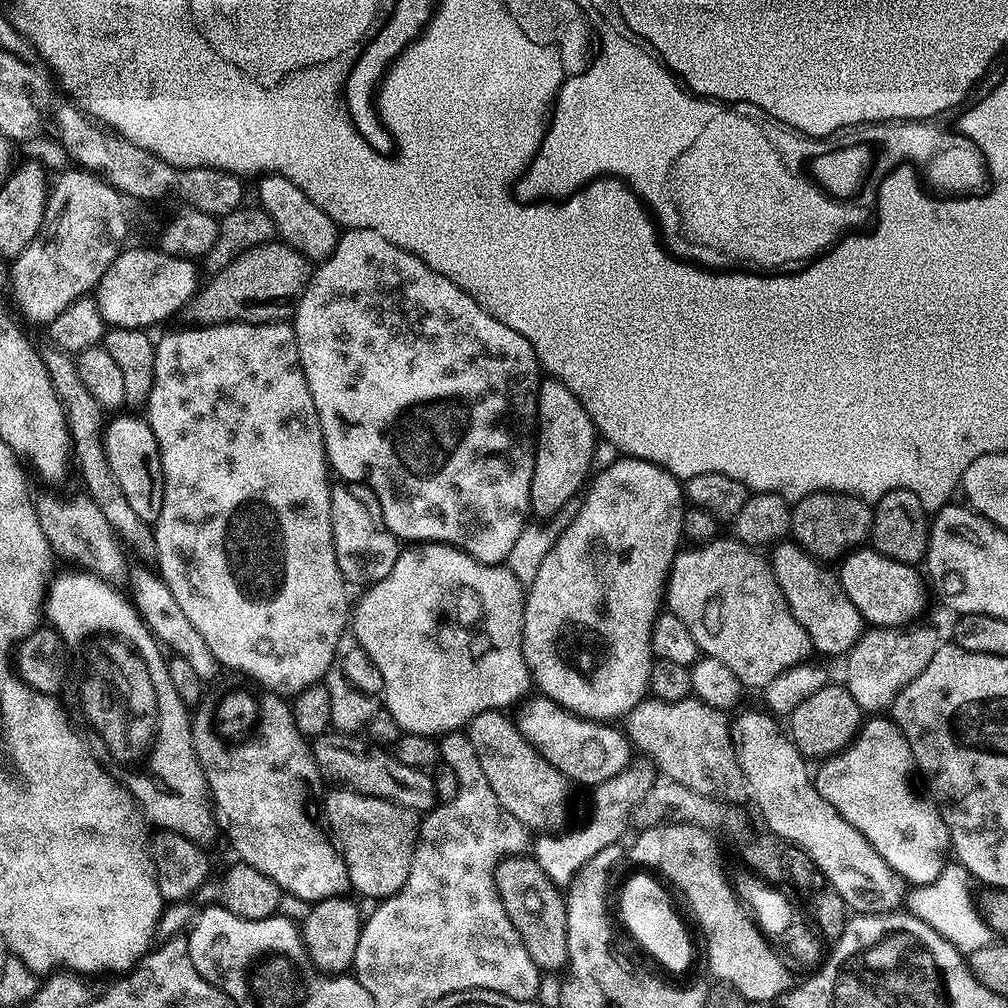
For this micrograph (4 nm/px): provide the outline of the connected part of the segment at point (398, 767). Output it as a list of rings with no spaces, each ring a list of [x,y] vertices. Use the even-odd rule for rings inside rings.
[[[329,730],[311,741],[312,757],[317,773],[336,786],[352,789],[374,798],[389,800],[403,808],[431,810],[436,807],[436,788],[432,776],[425,769],[406,766],[387,747],[381,746],[360,734]]]

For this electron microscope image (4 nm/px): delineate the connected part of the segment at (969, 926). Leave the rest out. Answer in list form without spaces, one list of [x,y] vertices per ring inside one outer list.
[[[945,867],[944,871],[938,874],[938,878],[934,878],[934,882],[913,887],[907,893],[906,908],[907,911],[917,916],[922,922],[929,924],[942,939],[948,940],[960,953],[967,954],[974,950],[982,950],[988,944],[993,943],[994,933],[985,923],[983,915],[978,913],[977,907],[967,892],[968,886],[964,880],[966,881],[965,873],[959,867]]]

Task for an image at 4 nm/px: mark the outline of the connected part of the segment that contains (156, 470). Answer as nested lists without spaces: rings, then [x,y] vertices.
[[[116,414],[116,416],[107,421],[106,431],[104,433],[104,449],[108,455],[110,462],[110,470],[118,478],[118,486],[122,486],[122,494],[126,494],[126,502],[130,502],[132,509],[138,513],[138,518],[142,518],[142,522],[155,525],[158,514],[162,510],[162,494],[164,493],[164,475],[162,474],[162,466],[160,465],[160,447],[154,438],[154,430],[150,430],[147,419],[138,417],[136,414],[128,414],[132,416],[120,416],[124,414]]]

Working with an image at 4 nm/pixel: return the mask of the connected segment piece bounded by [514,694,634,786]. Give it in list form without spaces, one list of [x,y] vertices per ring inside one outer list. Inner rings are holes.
[[[536,694],[533,700],[530,699],[519,705],[520,713],[514,716],[516,728],[526,743],[533,744],[540,757],[550,762],[550,766],[559,770],[573,785],[595,786],[628,767],[634,748],[621,729],[619,732],[611,723],[578,717],[562,705],[552,703],[543,694]]]

